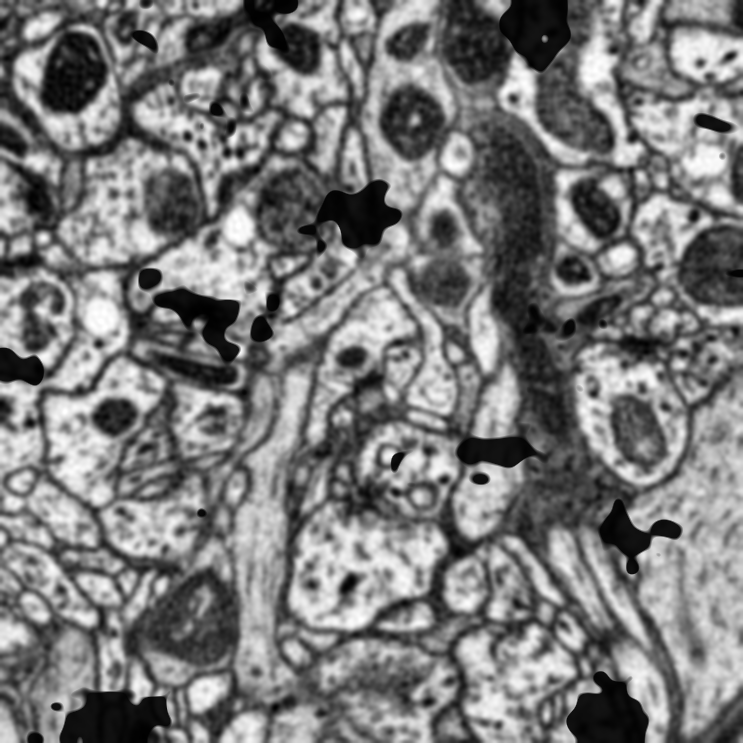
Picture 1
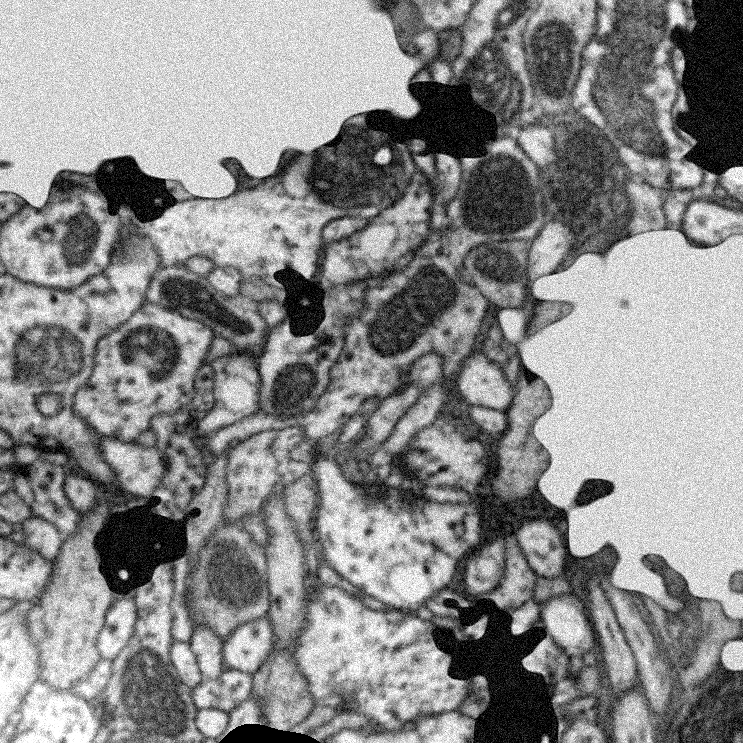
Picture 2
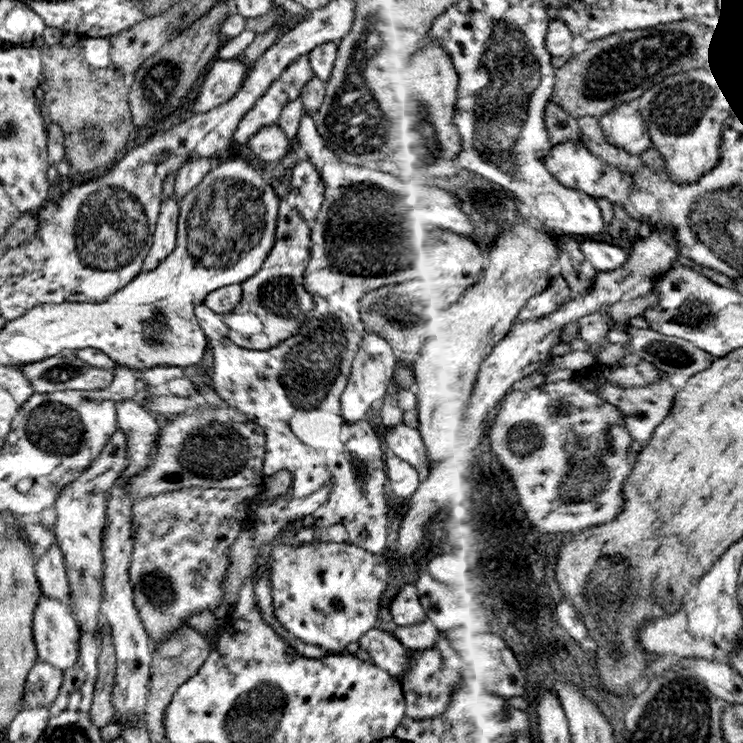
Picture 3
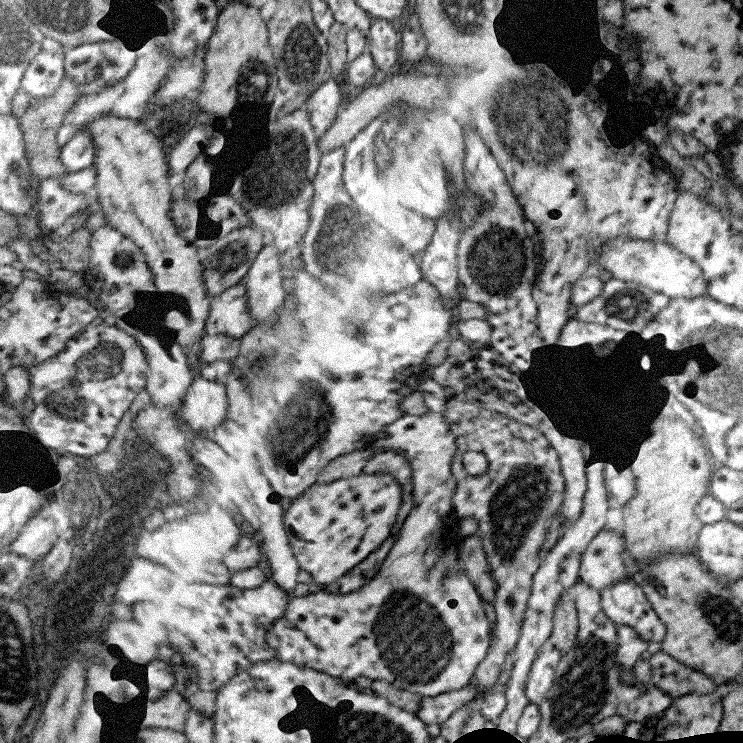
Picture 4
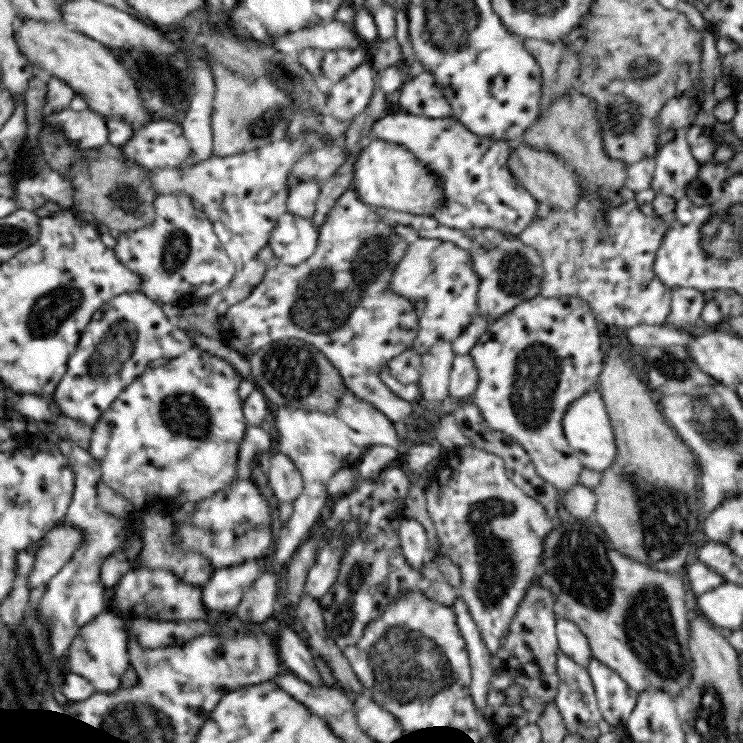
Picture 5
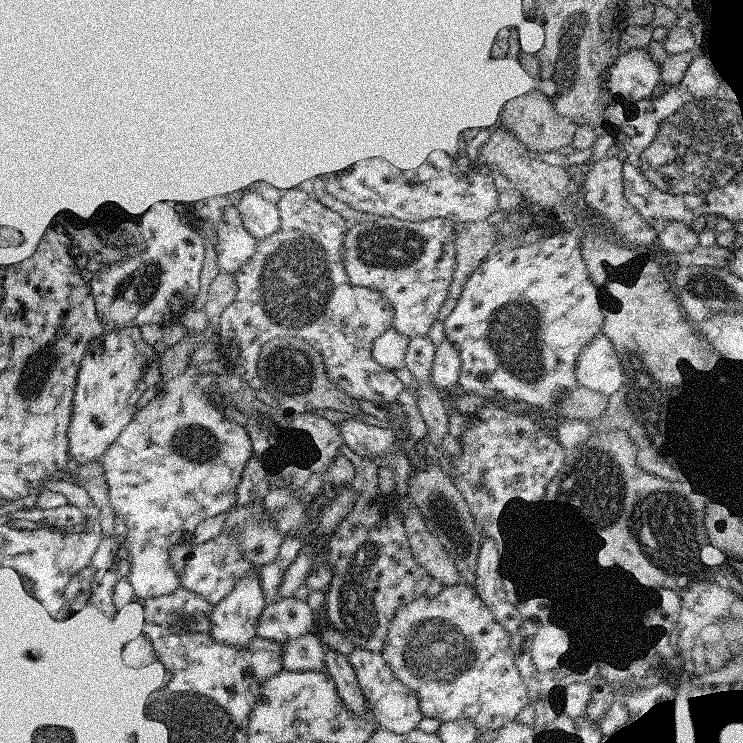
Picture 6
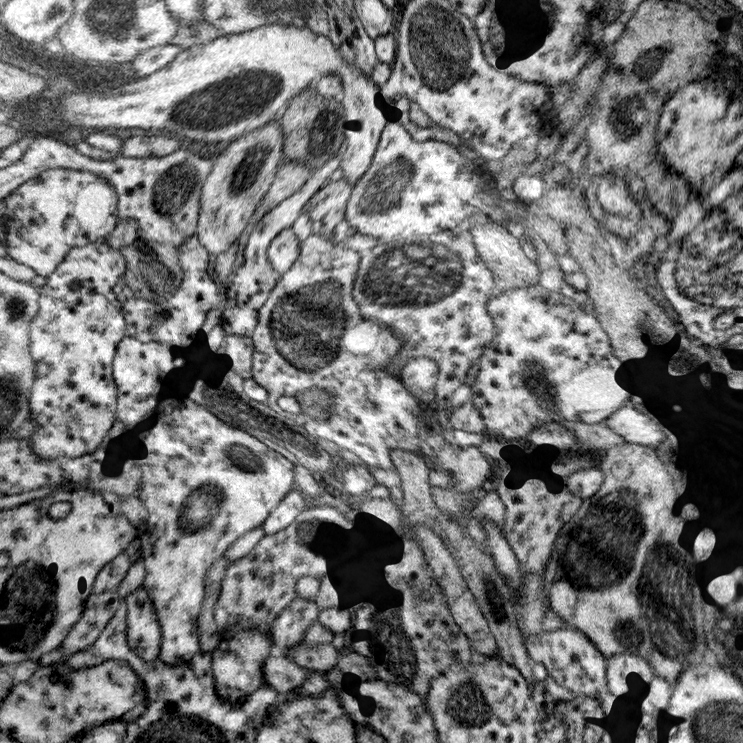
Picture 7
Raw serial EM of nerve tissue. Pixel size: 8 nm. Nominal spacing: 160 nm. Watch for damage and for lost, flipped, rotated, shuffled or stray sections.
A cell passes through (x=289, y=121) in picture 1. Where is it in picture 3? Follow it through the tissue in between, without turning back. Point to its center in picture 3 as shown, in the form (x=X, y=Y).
(x=269, y=144)

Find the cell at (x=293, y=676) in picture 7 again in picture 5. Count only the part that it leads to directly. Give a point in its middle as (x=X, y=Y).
(x=335, y=707)

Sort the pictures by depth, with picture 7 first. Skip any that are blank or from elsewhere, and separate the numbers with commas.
7, 6, 5, 4, 3, 2, 1

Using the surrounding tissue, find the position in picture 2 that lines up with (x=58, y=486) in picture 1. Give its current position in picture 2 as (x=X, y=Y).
(x=90, y=413)

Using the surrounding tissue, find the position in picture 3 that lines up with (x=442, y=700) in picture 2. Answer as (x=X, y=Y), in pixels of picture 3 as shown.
(x=374, y=737)

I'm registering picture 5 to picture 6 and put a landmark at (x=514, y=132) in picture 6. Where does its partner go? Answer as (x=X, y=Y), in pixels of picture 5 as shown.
(x=563, y=163)

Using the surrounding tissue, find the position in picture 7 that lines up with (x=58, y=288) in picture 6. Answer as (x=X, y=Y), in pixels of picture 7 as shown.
(x=93, y=301)

